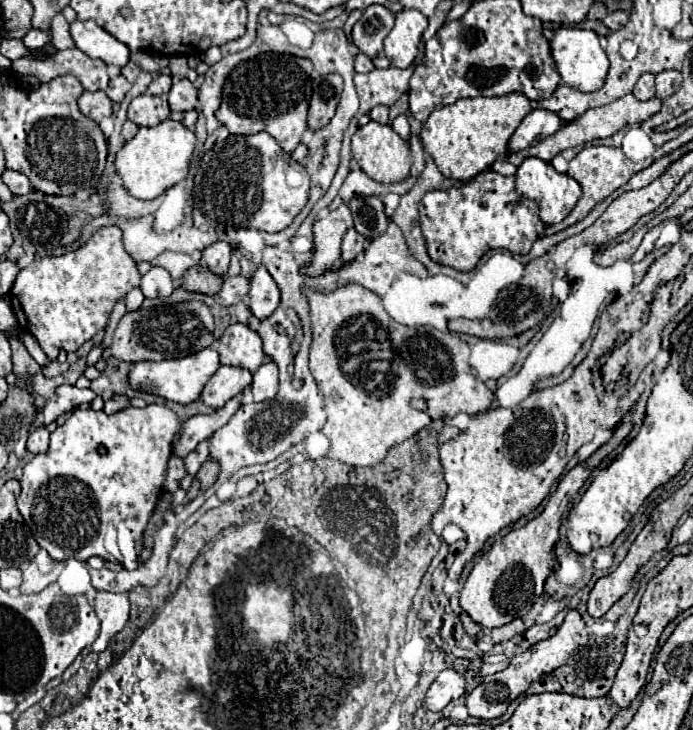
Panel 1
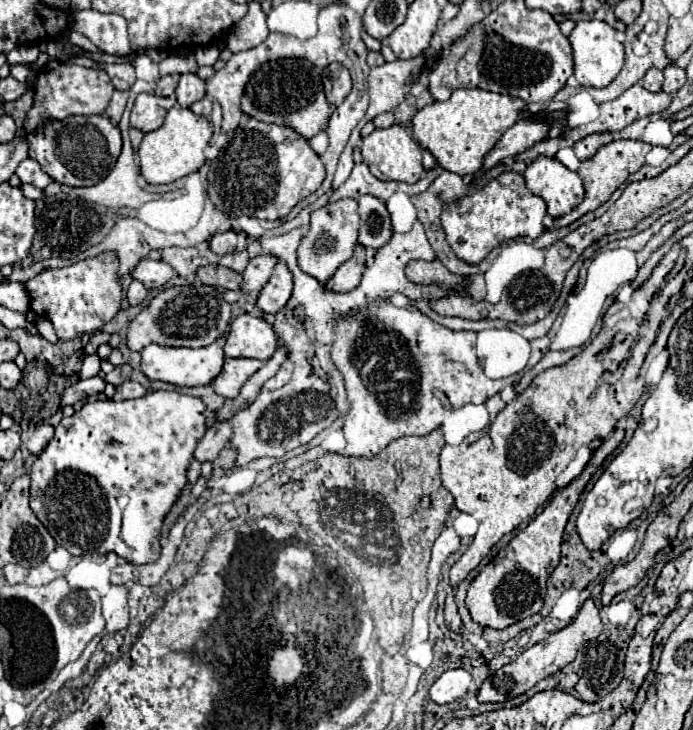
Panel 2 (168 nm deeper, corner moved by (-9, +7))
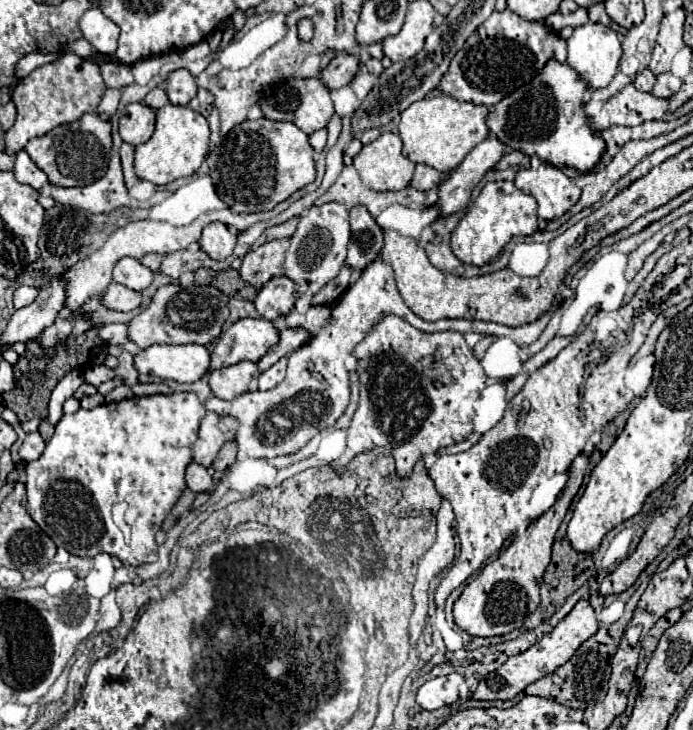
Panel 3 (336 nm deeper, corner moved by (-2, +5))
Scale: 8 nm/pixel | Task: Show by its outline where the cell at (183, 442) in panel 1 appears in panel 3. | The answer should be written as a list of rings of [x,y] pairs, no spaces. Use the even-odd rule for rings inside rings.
[[[287,328],[287,330],[283,330],[281,334],[279,334],[279,342],[259,360],[259,372],[257,372],[257,376],[261,374],[261,372],[265,372],[269,366],[273,366],[279,358],[283,358],[283,356],[287,356],[289,352],[293,352],[293,350],[297,350],[305,340],[307,340],[307,332],[303,330],[303,328]]]

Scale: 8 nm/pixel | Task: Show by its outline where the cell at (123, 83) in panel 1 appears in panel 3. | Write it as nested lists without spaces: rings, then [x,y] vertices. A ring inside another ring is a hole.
[[[121,62],[101,64],[101,74],[103,74],[103,80],[105,80],[107,88],[123,88],[123,86],[133,84],[131,66],[121,64]]]

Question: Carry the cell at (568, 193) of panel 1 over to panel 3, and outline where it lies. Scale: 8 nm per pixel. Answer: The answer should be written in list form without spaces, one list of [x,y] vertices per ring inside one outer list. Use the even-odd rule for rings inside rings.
[[[541,164],[537,170],[521,168],[515,176],[515,186],[537,200],[539,218],[547,222],[561,218],[581,196],[575,182],[553,164]]]

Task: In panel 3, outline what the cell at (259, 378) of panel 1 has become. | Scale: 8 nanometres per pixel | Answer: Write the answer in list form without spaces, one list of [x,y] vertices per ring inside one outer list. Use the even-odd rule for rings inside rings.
[[[281,358],[277,364],[273,364],[269,370],[265,370],[259,376],[259,390],[275,388],[285,378],[285,368],[287,368],[287,358]]]

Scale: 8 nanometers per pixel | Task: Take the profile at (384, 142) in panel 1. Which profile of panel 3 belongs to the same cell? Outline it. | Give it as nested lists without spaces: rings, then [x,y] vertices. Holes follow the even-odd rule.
[[[383,132],[375,142],[361,148],[361,152],[353,158],[353,166],[357,168],[361,180],[371,190],[403,190],[409,186],[415,164],[403,156],[403,142],[399,134]]]

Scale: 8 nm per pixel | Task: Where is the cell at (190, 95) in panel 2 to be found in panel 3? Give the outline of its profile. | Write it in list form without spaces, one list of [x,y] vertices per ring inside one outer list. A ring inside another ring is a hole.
[[[175,70],[165,80],[165,92],[167,92],[171,104],[187,106],[197,94],[195,78],[187,70]]]

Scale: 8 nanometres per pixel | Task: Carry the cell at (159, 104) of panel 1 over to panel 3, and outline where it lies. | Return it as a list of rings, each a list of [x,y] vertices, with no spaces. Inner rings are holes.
[[[131,102],[125,106],[121,120],[119,120],[119,132],[121,138],[133,146],[143,144],[151,138],[155,130],[155,110],[145,106],[143,102]]]

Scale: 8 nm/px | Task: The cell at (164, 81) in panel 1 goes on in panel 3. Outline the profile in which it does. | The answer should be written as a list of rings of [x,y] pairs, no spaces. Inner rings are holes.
[[[157,86],[157,88],[153,88],[147,96],[145,96],[145,100],[143,100],[147,106],[151,106],[151,108],[161,108],[161,106],[167,106],[169,104],[169,98],[167,98],[167,92],[161,88],[161,86]]]

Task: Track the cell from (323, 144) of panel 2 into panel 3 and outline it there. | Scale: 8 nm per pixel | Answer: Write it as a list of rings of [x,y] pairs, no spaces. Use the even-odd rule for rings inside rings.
[[[321,128],[309,136],[309,144],[313,146],[315,152],[321,152],[325,148],[325,142],[327,142],[327,130],[325,128]]]

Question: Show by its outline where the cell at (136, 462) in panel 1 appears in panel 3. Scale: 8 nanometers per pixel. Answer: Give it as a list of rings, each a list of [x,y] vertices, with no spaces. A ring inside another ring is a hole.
[[[179,392],[179,394],[153,394],[153,396],[141,396],[141,398],[129,398],[129,400],[121,400],[121,402],[111,402],[111,404],[101,404],[95,406],[91,410],[77,410],[75,414],[65,414],[59,424],[55,426],[55,434],[53,438],[47,442],[45,452],[41,454],[41,458],[33,460],[27,464],[25,474],[27,474],[27,512],[29,516],[39,524],[39,528],[49,534],[49,538],[53,538],[53,542],[61,548],[65,548],[69,554],[75,556],[87,556],[93,558],[101,552],[107,552],[115,558],[119,558],[123,564],[129,566],[141,566],[141,564],[149,564],[157,560],[157,544],[155,544],[155,534],[161,530],[161,524],[165,520],[165,516],[169,514],[169,510],[173,508],[173,504],[179,500],[181,492],[187,488],[185,486],[185,468],[191,462],[191,446],[197,438],[197,428],[199,428],[199,420],[205,414],[205,406],[199,402],[197,394],[193,392]],[[115,502],[127,502],[127,516],[125,516],[125,524],[115,524],[113,516],[111,516],[111,506]]]

